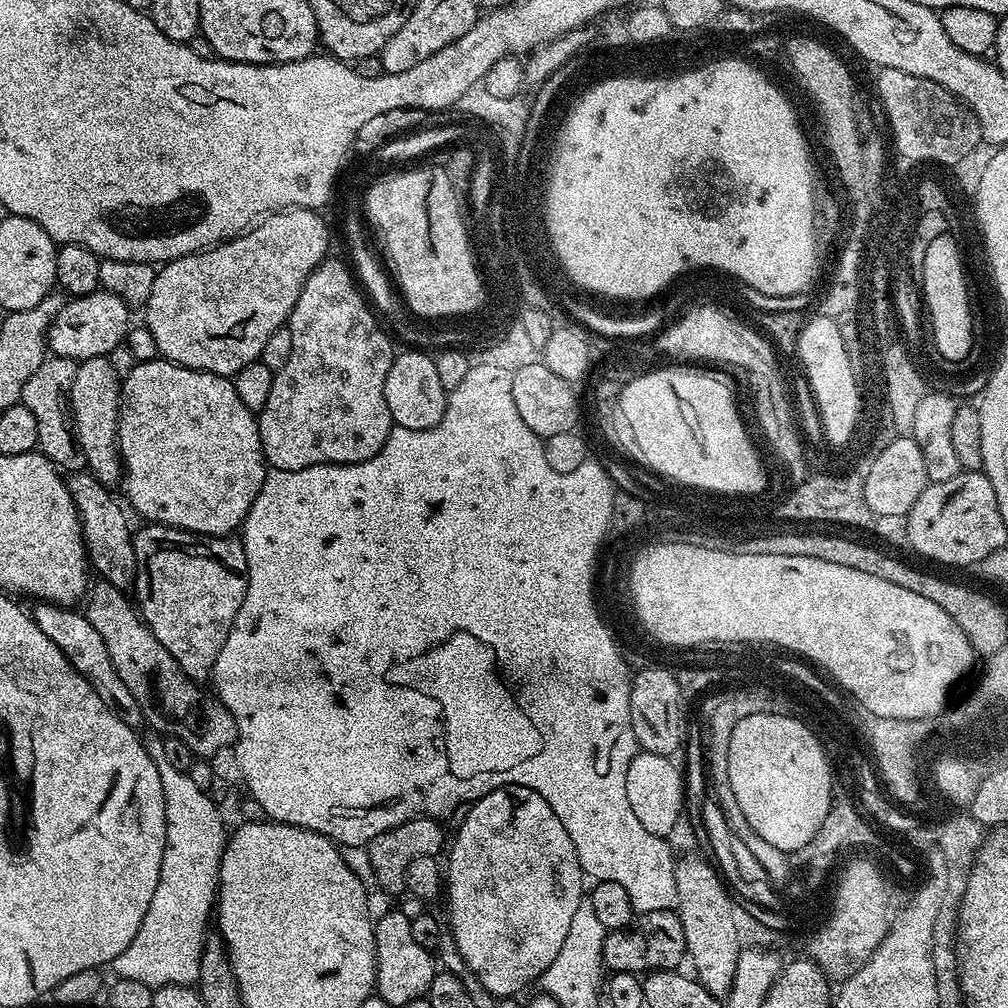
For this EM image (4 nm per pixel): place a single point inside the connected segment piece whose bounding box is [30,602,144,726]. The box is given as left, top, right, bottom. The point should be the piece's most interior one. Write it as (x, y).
(69, 630)

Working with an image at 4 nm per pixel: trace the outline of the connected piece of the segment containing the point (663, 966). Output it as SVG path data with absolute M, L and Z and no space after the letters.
M650 910L641 912L627 928L609 931L604 940L603 967L609 973L632 972L647 974L650 972L670 972L685 963L688 943L682 930L679 911Z

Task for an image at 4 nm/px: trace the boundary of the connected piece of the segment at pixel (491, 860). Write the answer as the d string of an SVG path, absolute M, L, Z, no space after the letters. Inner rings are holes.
M507 784L501 788L495 788L490 794L483 796L481 800L475 801L467 809L468 812L464 816L464 821L460 824L460 829L456 832L456 837L451 837L450 848L452 844L452 853L448 856L448 864L446 860L446 896L448 892L448 924L450 929L450 940L456 943L456 952L464 959L464 964L470 971L476 975L476 980L489 992L492 996L512 996L515 992L520 992L528 983L539 981L540 975L546 970L554 958L558 957L558 952L562 948L562 944L569 933L570 922L573 921L573 915L577 912L580 900L585 899L586 884L584 888L584 880L586 881L586 873L578 862L578 854L574 850L574 842L570 842L570 834L566 834L566 826L562 826L562 822L558 822L558 814L554 814L554 810L550 810L550 802L546 802L546 798L542 798L542 794L538 794L534 790L530 790L521 784ZM552 838L556 838L556 850L554 854L548 854L548 848L552 850Z

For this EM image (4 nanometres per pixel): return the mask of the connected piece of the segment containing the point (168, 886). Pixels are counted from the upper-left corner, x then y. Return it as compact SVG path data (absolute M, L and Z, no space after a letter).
M164 804L164 809L166 846L150 910L130 946L110 965L119 979L142 982L154 990L168 984L192 986L199 981L200 955L218 895L220 854L226 843L226 825L217 818L213 804Z

